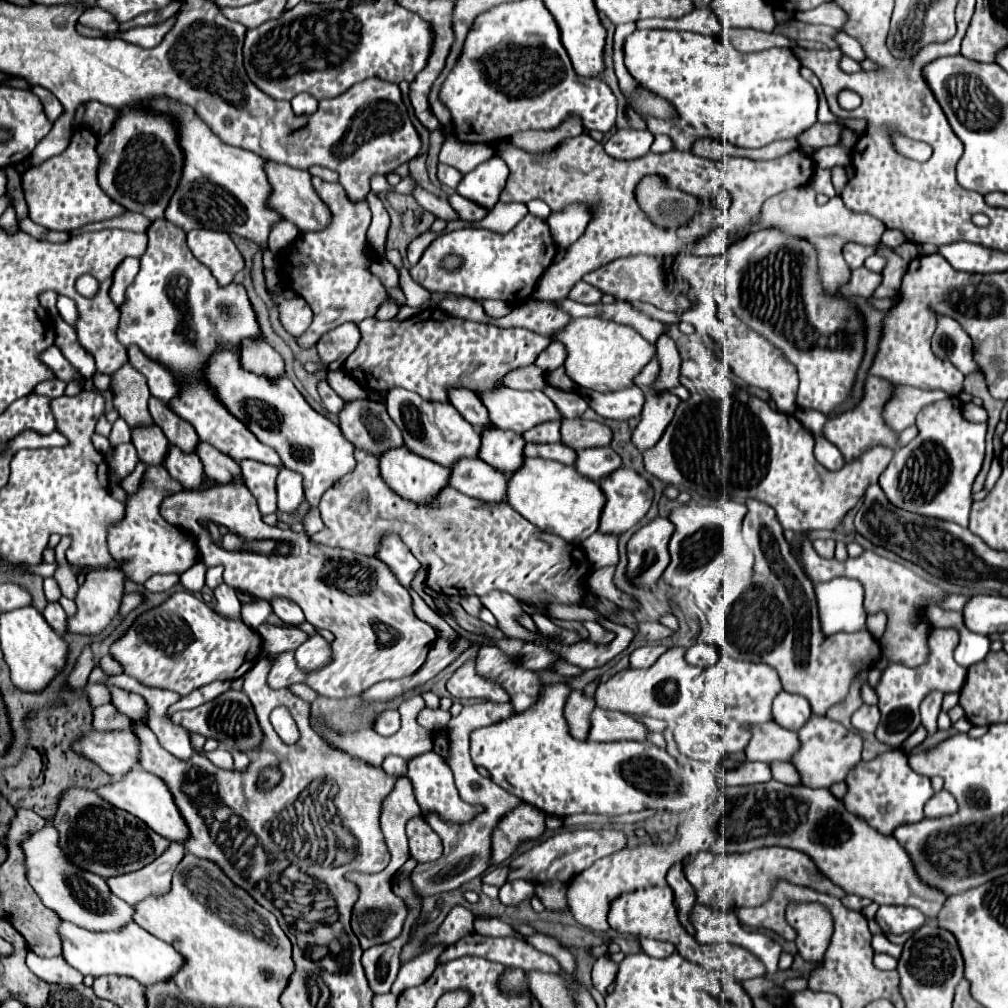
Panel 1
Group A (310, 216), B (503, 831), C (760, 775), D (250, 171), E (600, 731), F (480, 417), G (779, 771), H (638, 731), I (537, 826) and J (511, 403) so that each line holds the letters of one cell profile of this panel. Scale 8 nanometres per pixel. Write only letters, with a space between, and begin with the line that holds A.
A
B I
C
D
E H
F
G
J

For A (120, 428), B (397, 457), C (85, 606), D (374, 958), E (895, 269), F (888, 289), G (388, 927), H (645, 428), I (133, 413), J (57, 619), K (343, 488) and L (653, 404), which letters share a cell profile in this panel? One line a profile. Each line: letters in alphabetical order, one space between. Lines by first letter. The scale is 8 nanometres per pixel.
A
B
C
D
E F
G
H L
I
J
K

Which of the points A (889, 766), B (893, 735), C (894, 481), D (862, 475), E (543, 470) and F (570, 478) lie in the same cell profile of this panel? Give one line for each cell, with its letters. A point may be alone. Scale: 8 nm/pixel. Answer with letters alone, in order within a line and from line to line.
A
B
C
D
E F

